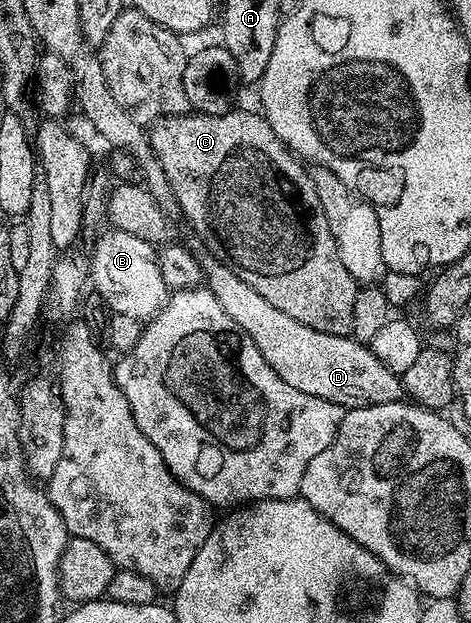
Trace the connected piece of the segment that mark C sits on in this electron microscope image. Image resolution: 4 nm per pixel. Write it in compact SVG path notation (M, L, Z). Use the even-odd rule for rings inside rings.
M233 108L221 116L175 114L154 123L149 137L152 150L172 185L178 213L187 217L188 224L199 233L214 257L269 300L273 308L281 309L301 324L341 335L352 329L357 284L345 272L341 256L337 256L337 244L333 232L329 232L329 220L321 212L321 200L317 200L317 188L310 173L273 132L262 113Z

